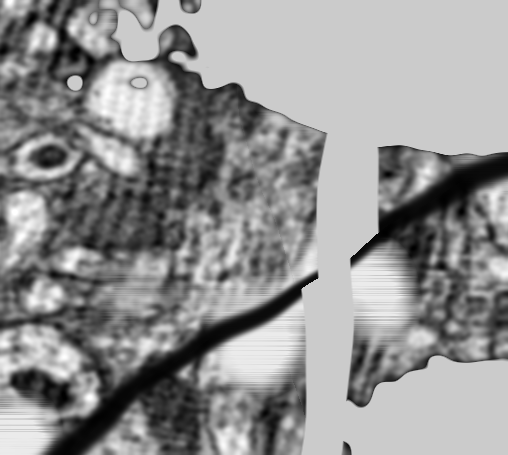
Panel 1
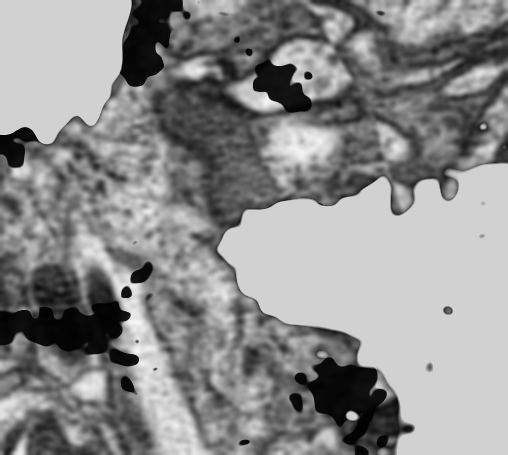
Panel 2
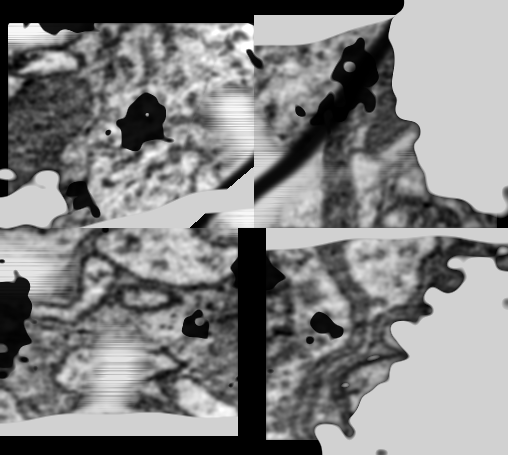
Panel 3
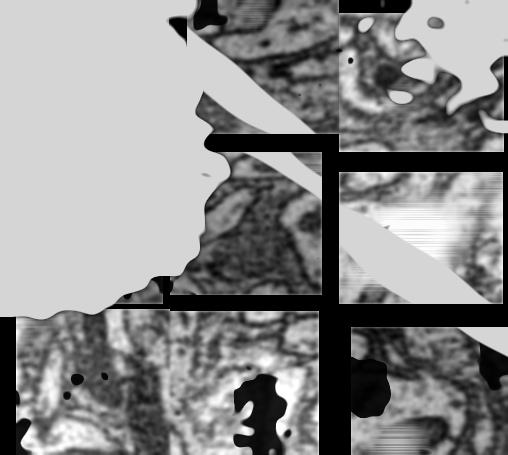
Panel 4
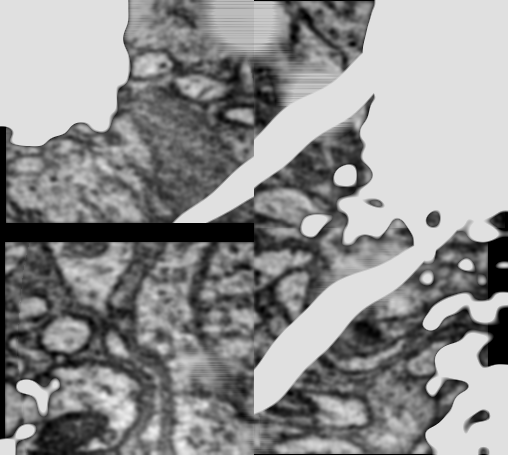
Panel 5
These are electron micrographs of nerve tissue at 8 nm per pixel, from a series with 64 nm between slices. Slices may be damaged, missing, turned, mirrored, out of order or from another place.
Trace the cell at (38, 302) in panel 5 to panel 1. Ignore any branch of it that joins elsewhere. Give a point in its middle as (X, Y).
(80, 262)

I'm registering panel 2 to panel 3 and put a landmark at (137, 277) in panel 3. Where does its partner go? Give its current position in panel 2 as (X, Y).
(331, 94)

